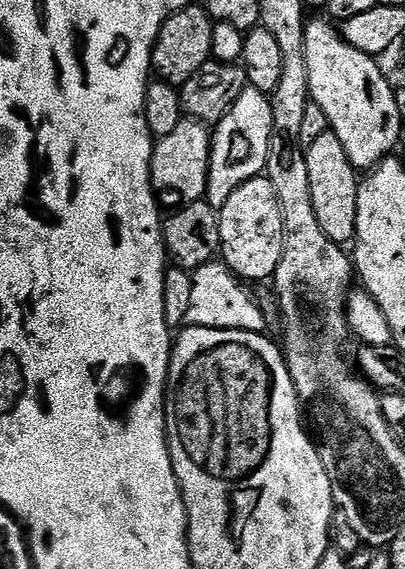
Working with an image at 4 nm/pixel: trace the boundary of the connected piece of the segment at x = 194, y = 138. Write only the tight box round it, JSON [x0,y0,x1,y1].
[152,116,212,208]

